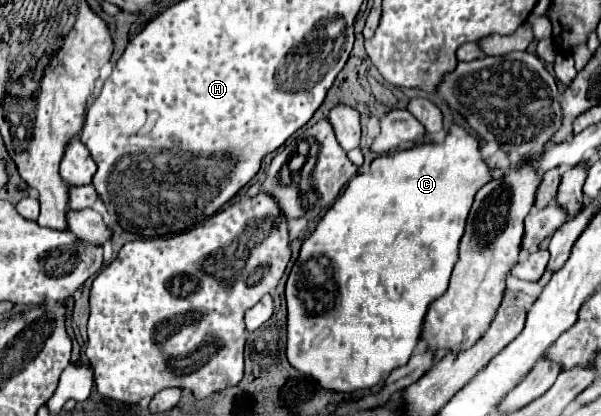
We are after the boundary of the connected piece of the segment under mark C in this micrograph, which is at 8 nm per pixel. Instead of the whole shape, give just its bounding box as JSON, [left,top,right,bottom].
[286,126,504,394]

